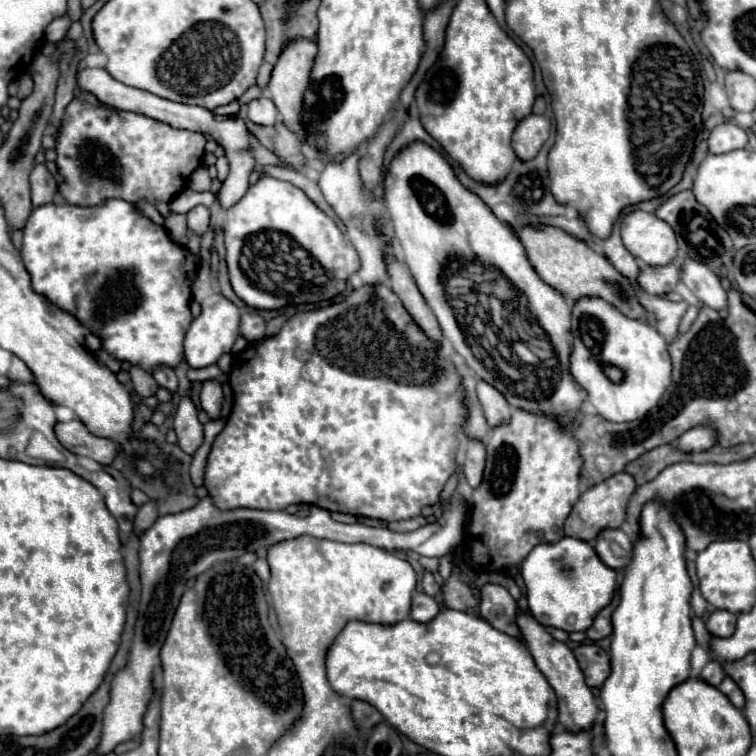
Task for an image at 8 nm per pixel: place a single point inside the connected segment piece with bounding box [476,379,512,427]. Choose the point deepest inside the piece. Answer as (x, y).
(497, 410)

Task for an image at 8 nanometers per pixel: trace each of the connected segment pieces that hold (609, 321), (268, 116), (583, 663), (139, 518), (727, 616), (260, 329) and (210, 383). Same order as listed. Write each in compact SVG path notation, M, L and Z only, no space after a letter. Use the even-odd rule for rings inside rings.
M580 297L572 307L572 353L570 373L582 389L586 389L590 403L604 419L624 423L642 419L656 407L664 387L670 379L670 355L664 337L644 319L630 319L614 305L600 297ZM614 365L624 371L620 383L612 383L606 367Z
M260 97L248 103L248 119L258 125L276 125L278 111L270 97Z
M578 645L574 649L578 665L586 677L588 687L600 689L610 675L610 657L598 645Z
M152 501L144 503L144 505L138 509L138 513L136 513L134 533L136 533L136 535L142 535L146 529L152 527L152 523L156 521L156 517L158 517L158 507L156 507L156 503L152 503Z
M714 611L706 621L706 629L712 637L730 637L736 631L736 615L728 611Z
M242 313L240 321L240 333L250 341L256 343L266 335L266 319L258 313Z
M208 379L208 381L202 383L200 403L202 403L202 409L210 415L210 419L218 419L218 413L220 413L220 407L222 407L222 387L220 387L220 381Z

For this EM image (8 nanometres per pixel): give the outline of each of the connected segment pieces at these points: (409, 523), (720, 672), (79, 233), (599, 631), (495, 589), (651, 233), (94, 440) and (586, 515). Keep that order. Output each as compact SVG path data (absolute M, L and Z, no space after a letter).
M420 515L420 517L414 517L414 519L406 519L406 521L396 521L396 523L388 523L388 527L392 531L400 531L400 533L410 533L410 531L416 531L420 527L426 525L426 519Z
M712 659L712 661L708 661L708 663L704 665L704 669L700 671L700 675L698 675L698 677L700 677L702 681L710 683L712 687L718 687L726 675L724 675L724 669L722 669L720 661Z
M112 199L104 207L72 207L68 203L38 207L24 225L20 255L32 277L34 291L76 315L88 331L102 339L104 349L118 361L128 361L146 371L152 371L156 363L176 367L182 361L184 335L192 323L188 301L192 279L198 273L196 259L188 249L172 243L164 227L132 211L128 203Z
M618 595L612 599L610 605L606 605L606 607L598 613L598 617L594 619L592 627L586 631L588 639L592 639L592 641L600 641L600 639L604 639L604 637L608 637L608 635L612 633L610 617L612 617L612 611L616 609L616 605L618 605Z
M486 583L480 587L480 617L488 621L494 629L516 637L520 641L520 631L516 627L516 601L512 595L494 583Z
M636 209L624 215L620 233L624 247L648 265L668 265L676 259L676 235L654 213Z
M78 419L76 421L66 421L66 423L56 423L54 427L56 439L74 455L84 455L100 465L110 465L116 457L116 445L112 439L96 437L92 435Z
M628 473L612 475L612 479L606 479L604 483L588 487L580 495L578 503L574 505L572 513L566 519L566 535L592 543L596 539L598 531L602 531L604 527L612 527L612 529L622 527L622 523L626 521L628 503L630 503L630 497L632 497L634 491L636 491L636 483L634 483L634 479Z

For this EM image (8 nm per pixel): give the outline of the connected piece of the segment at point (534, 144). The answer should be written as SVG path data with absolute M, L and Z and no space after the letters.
M528 115L524 117L514 135L512 135L512 147L516 151L516 155L522 161L534 159L536 153L540 151L540 147L544 145L544 141L548 139L550 133L550 121L546 115Z

